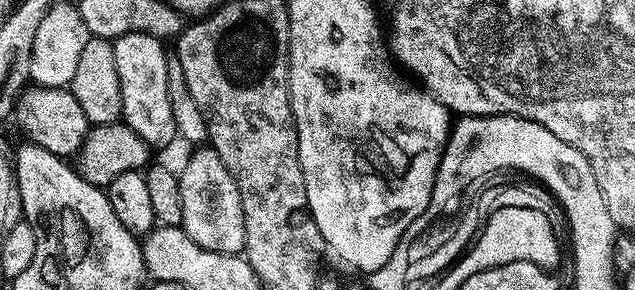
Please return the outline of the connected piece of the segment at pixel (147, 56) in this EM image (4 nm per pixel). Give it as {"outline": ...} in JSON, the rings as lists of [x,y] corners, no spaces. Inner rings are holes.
{"outline":[[[128,33],[122,37],[112,38],[111,44],[113,46],[113,55],[115,61],[115,71],[119,77],[119,91],[121,92],[121,117],[123,118],[123,124],[127,127],[131,127],[131,131],[135,131],[135,135],[139,135],[139,139],[143,139],[151,147],[157,147],[157,145],[169,145],[178,136],[179,130],[177,128],[177,116],[173,114],[174,98],[169,97],[169,65],[171,69],[171,61],[165,58],[165,49],[163,46],[162,38],[152,37],[146,33]]]}

